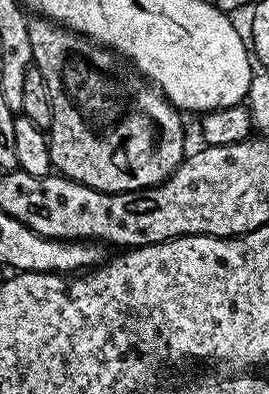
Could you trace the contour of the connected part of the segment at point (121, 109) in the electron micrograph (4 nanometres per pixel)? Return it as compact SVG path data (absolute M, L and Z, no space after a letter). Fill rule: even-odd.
M35 16L28 27L28 39L32 39L34 65L40 75L44 75L48 82L48 95L52 95L48 140L54 169L69 181L87 185L101 193L127 193L167 181L188 153L183 114L175 109L173 103L129 61L56 21Z

